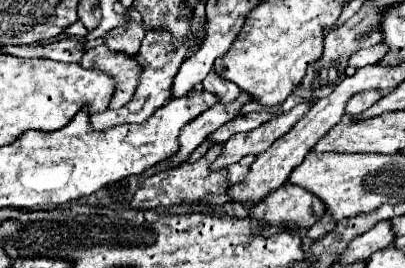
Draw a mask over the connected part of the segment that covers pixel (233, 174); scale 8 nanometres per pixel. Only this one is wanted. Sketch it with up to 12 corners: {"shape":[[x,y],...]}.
{"shape":[[228,165],[228,181],[232,185],[246,177],[248,169],[238,165]]}

